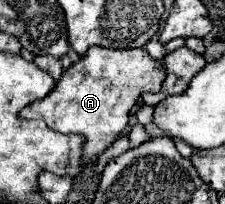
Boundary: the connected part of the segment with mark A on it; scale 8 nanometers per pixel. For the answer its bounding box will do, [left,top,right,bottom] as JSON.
[20,47,163,165]

